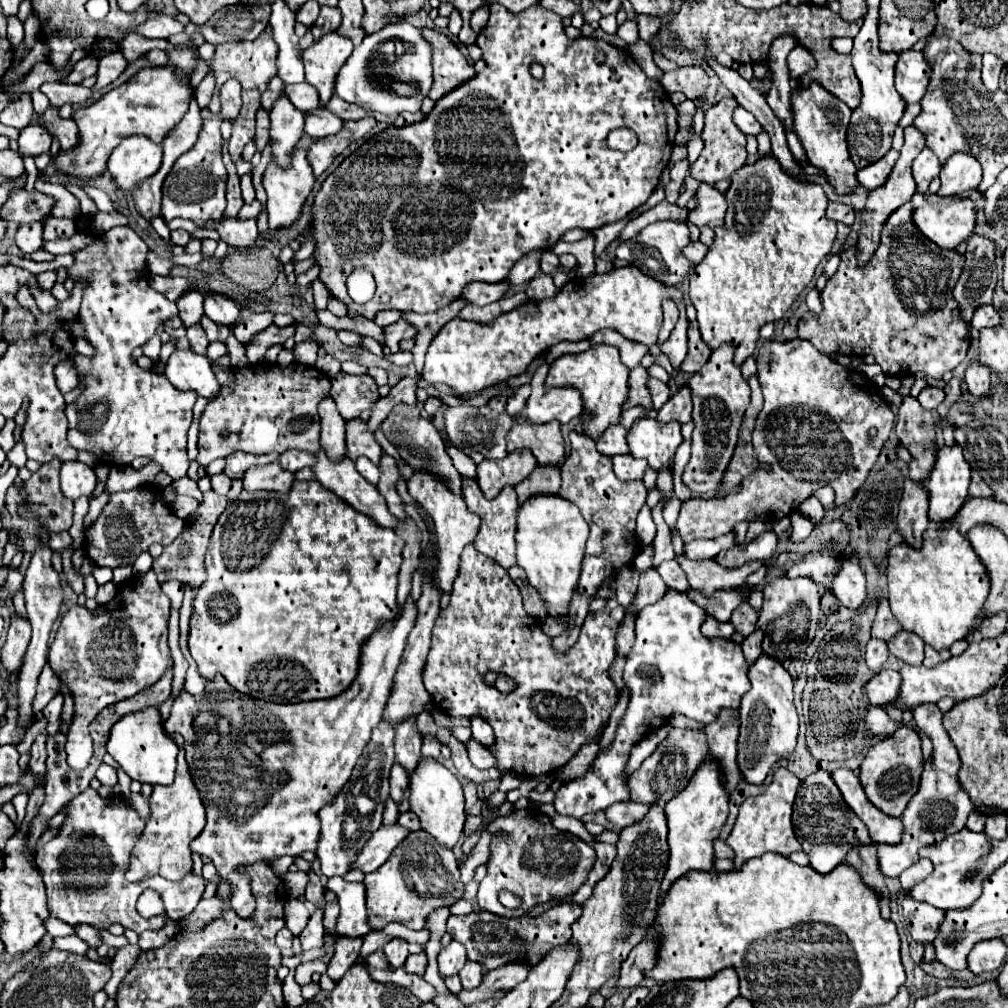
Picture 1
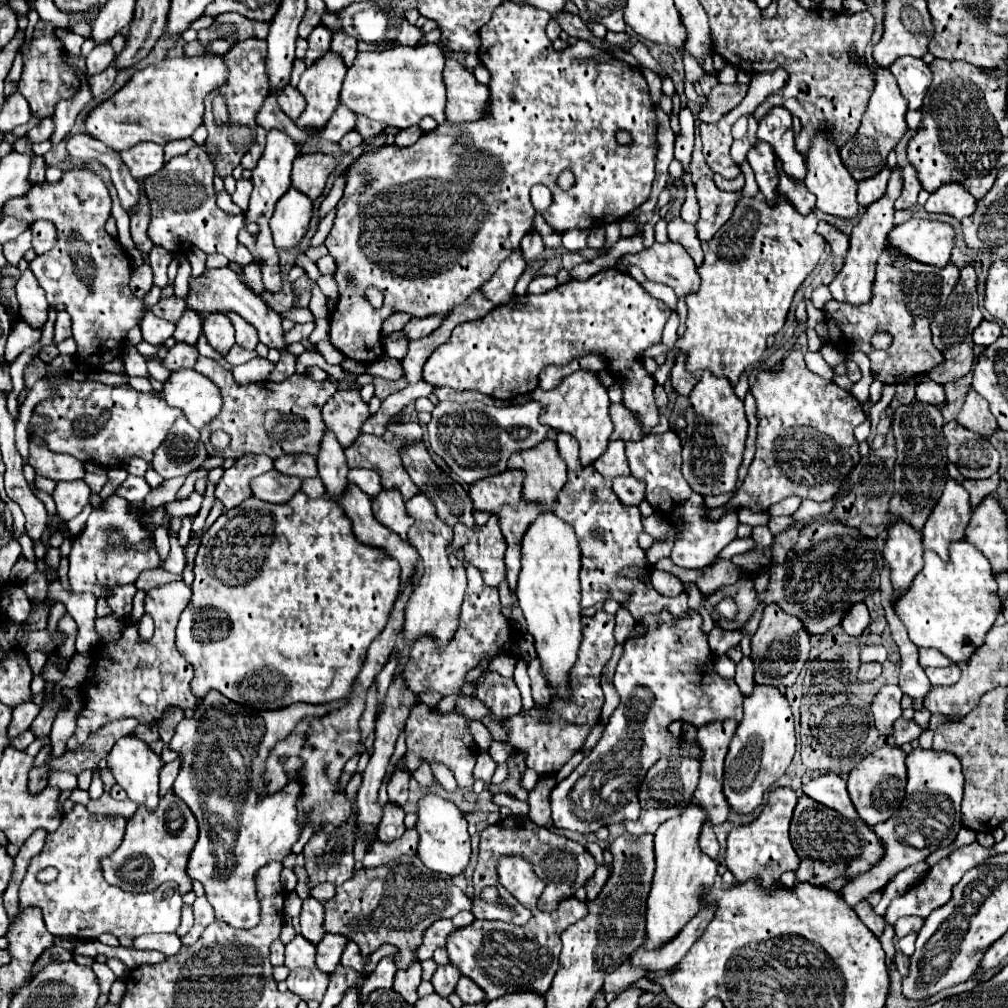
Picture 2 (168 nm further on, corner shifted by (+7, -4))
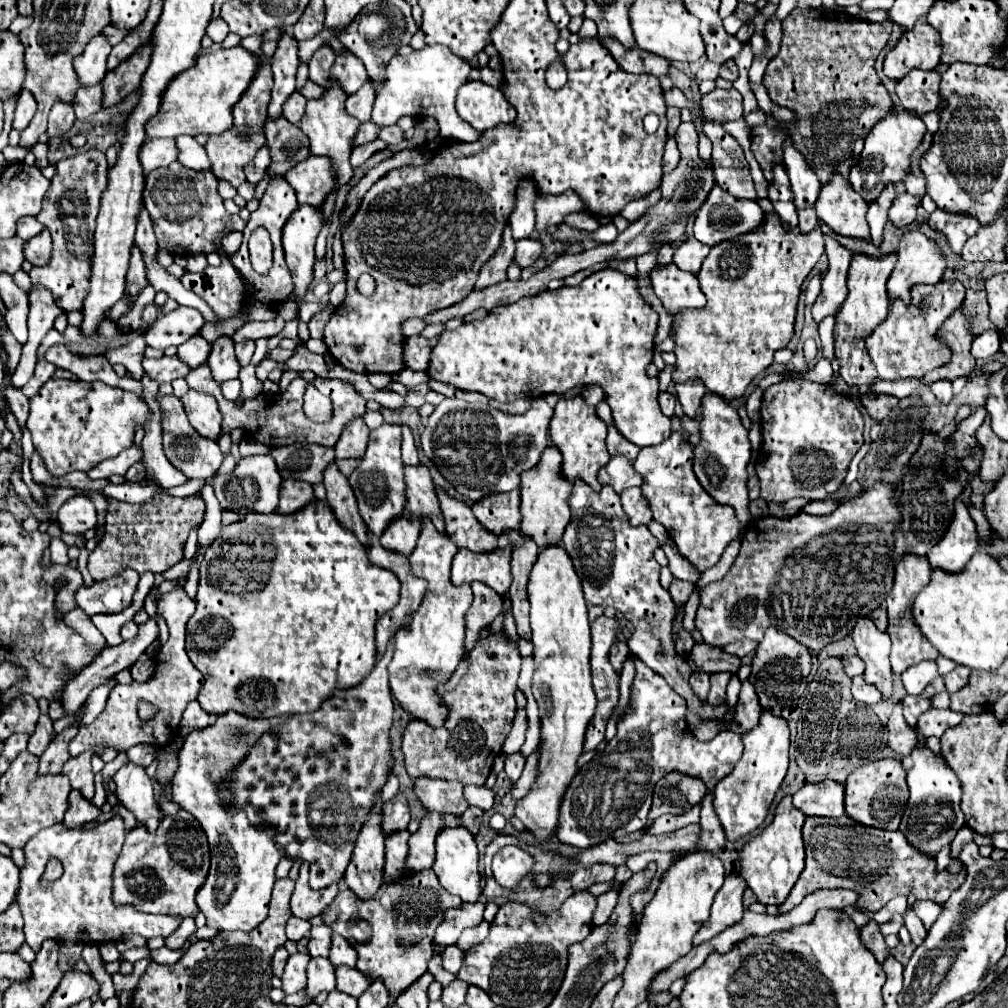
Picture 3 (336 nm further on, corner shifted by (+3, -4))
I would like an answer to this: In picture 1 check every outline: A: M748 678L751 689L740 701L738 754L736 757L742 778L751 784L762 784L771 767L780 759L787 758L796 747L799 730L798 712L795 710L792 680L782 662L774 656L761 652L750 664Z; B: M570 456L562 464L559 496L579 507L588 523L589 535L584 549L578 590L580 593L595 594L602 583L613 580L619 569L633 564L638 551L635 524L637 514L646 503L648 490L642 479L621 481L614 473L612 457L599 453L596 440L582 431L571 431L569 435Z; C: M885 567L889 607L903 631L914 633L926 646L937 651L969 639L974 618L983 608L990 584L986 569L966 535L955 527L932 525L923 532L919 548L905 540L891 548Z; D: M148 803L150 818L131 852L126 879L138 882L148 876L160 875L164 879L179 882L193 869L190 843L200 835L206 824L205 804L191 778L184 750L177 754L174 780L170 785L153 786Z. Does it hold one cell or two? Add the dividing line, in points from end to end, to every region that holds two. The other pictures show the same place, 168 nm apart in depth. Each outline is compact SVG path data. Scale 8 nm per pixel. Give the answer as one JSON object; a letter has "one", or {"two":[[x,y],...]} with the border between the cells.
{"A":"one","B":"one","C":"one","D":"one"}

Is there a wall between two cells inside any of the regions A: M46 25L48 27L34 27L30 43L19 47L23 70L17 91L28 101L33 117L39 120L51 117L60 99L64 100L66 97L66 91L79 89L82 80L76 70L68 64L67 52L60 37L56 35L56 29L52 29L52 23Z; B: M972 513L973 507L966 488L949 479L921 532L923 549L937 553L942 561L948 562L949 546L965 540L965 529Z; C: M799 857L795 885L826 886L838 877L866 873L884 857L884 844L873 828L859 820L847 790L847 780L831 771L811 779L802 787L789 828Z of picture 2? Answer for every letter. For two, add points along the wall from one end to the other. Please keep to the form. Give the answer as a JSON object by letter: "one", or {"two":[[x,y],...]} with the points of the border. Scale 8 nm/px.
{"A":"one","B":"one","C":{"two":[[799,795],[804,794],[825,807],[833,808],[847,818],[858,819]]}}

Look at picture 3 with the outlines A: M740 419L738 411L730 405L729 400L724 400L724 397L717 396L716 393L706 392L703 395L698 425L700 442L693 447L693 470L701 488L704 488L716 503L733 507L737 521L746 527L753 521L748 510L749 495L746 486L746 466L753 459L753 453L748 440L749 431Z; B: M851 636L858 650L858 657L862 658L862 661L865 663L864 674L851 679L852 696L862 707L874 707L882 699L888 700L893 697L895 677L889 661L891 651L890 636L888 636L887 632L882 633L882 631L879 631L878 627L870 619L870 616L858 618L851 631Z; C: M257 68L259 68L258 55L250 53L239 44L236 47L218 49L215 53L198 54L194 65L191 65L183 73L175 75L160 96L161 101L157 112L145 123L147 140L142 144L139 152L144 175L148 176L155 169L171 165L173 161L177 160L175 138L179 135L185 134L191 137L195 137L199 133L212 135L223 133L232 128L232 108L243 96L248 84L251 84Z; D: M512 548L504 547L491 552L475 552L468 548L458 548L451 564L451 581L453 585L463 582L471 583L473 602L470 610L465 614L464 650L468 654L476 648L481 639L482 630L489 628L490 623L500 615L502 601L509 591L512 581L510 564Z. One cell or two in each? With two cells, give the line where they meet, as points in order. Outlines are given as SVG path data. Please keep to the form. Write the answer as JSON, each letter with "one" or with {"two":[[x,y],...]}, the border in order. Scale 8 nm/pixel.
{"A":"one","B":{"two":[[863,675],[880,692],[882,698]]},"C":{"two":[[147,139],[156,137],[174,139]]},"D":{"two":[[470,582],[480,580],[503,597]]}}

